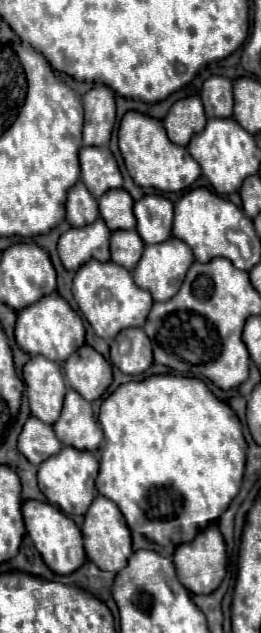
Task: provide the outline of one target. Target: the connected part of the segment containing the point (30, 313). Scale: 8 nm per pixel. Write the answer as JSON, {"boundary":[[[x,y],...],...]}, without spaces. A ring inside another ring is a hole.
{"boundary":[[[48,294],[36,302],[36,306],[28,306],[28,310],[18,312],[16,322],[16,342],[28,354],[40,354],[52,362],[64,362],[70,354],[84,346],[84,324],[82,318],[72,310],[72,306],[58,294]]]}

